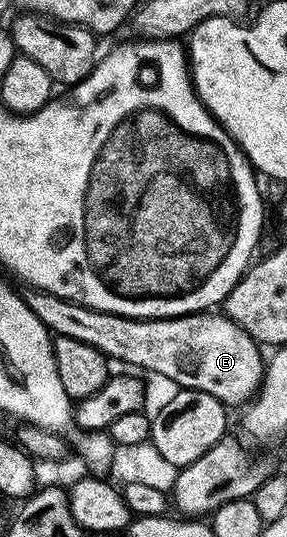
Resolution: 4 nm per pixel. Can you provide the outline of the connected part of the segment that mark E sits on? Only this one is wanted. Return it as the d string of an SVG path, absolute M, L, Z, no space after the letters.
M27 289L22 292L23 300L37 313L37 317L47 327L47 330L56 336L64 335L73 337L73 341L81 341L93 349L97 349L108 360L120 359L128 363L128 368L144 367L147 371L156 371L167 379L179 383L180 388L188 391L204 391L213 397L217 397L225 405L248 402L258 391L263 383L265 370L265 355L262 355L260 344L245 333L231 319L222 313L196 313L193 315L179 315L175 319L130 319L124 315L105 313L97 309L89 309L80 303L71 303L68 299L57 297L48 291Z

